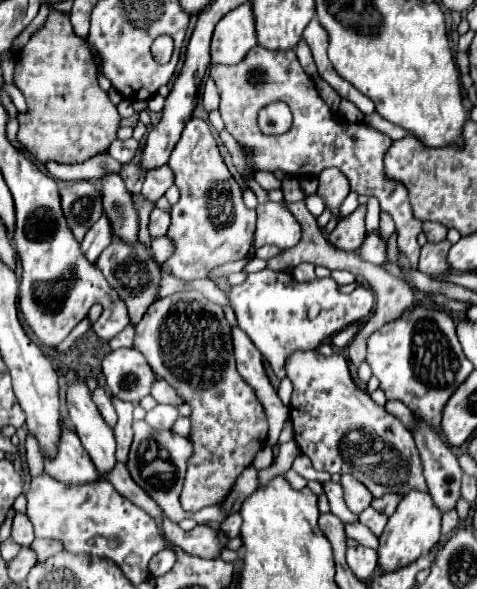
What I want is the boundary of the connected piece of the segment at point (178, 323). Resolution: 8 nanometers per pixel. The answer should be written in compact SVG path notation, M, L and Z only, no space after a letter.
M196 290L176 292L156 300L142 322L136 324L134 348L144 354L156 376L166 380L192 408L190 440L194 454L188 460L180 494L182 508L186 512L198 512L200 508L220 504L242 470L252 464L256 452L264 448L268 434L262 404L236 370L232 328L224 310Z

